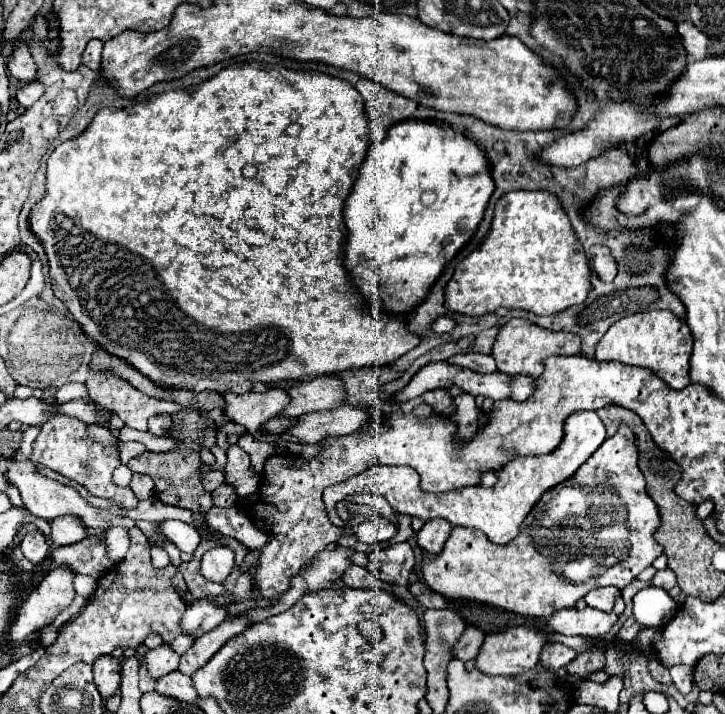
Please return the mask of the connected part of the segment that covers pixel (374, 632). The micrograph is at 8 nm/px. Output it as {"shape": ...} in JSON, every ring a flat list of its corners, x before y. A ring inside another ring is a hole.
{"shape":[[365,621,363,625,361,625,361,633,373,643,379,643,381,641,381,629,375,625,375,623,369,623,369,621]]}

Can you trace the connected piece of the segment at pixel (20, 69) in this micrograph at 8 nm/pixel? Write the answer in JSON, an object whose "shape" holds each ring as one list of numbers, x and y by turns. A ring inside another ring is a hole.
{"shape":[[21,43,19,49,15,49,15,53,11,55,7,67,9,67,9,73,13,77,17,77,19,81,25,81,25,83,37,81,37,67,35,67,33,57,31,57,29,49,25,47,25,43]]}

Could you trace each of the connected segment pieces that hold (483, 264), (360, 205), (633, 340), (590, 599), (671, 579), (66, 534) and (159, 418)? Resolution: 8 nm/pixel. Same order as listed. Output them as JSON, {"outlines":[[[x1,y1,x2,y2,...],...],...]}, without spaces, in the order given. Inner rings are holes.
{"outlines":[[[509,191,495,205,491,231,483,245,465,257,445,287,447,309,463,315,485,315,497,309,523,309,553,315,585,303,591,291,591,269,557,195,549,191]],[[407,119,393,125,381,145,369,147,353,191,345,203,345,225,349,231,345,267,353,275,357,287,373,299,375,313,407,313,425,299,445,263,449,263,477,231,493,189,485,151,453,127]],[[643,311,619,319,603,335,595,349,597,361,619,361,625,365,639,365,651,369,669,387,683,389,689,381,689,357,693,337,683,319,677,319,671,311]],[[599,587,599,589,593,589,585,595,585,601,589,607,595,607,599,611,605,611,609,613,613,609,613,603,615,599,621,595,621,589,617,587]],[[667,567,667,569,661,569,661,571,655,573,651,585,657,585,657,587,663,587,665,591,669,591,669,589,673,589,677,585,677,579,675,579,673,571]],[[61,515,51,521,51,537,57,547,63,547,85,539,87,531,85,525,81,525,81,519,77,519,75,515]],[[157,413,149,419,149,433,153,435,167,435,167,431,173,427,169,413]]]}

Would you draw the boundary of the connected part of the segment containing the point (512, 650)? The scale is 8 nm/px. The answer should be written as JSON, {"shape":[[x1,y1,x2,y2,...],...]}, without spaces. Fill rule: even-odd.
{"shape":[[509,627,507,631,501,631,501,633,491,633,485,637,485,643,481,647,481,653,477,655,475,663,477,663,477,669,487,673,487,675,523,675,527,673,529,669,533,669,537,665,537,659,539,659,539,653,541,649,547,645,547,643,565,643,567,647,571,649,577,649,579,653,581,651,591,651,595,645,597,645,597,639,589,639,589,637,565,637,561,633,545,633,545,631,535,631,531,627]]}

